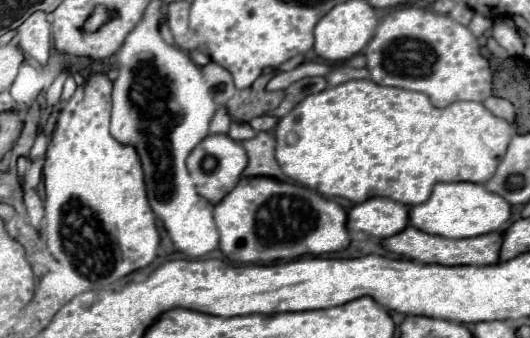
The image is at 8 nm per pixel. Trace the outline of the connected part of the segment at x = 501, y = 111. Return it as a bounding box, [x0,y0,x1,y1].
[484,97,514,123]

